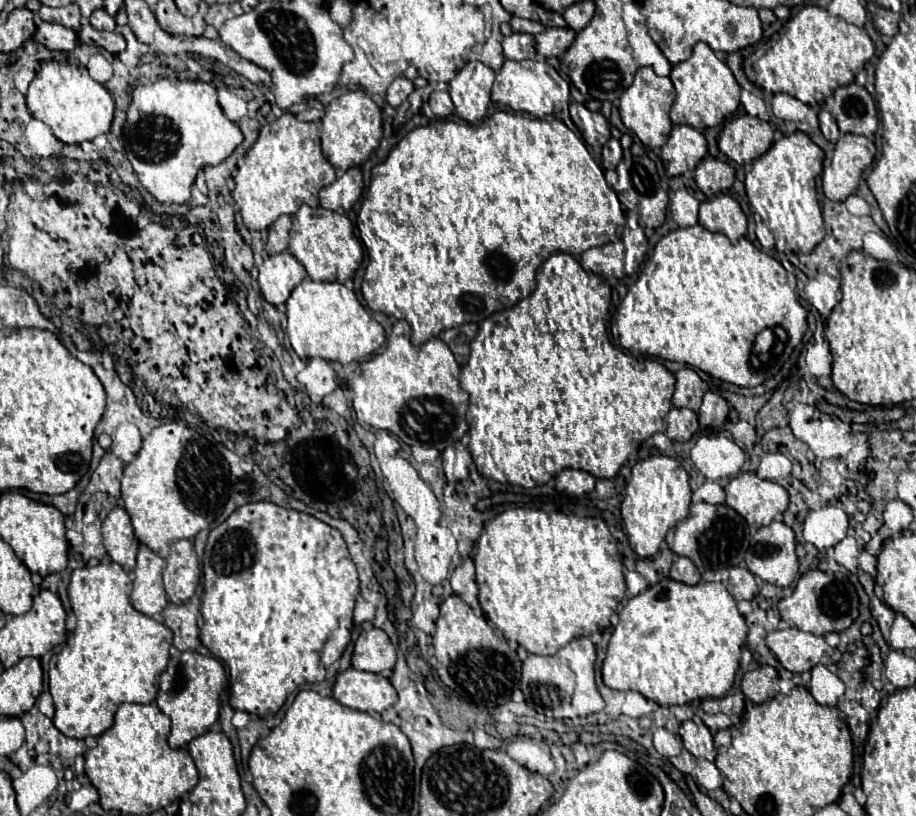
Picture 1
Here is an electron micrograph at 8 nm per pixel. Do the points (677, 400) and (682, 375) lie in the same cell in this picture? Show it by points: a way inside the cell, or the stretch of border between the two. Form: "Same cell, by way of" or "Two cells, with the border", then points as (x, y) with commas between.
Same cell, by way of (682, 388)

